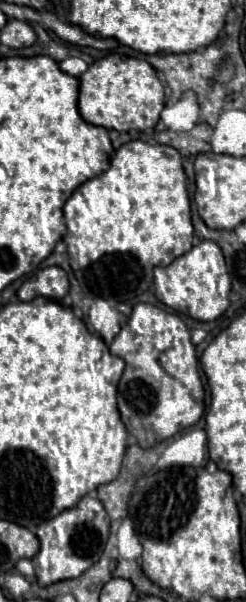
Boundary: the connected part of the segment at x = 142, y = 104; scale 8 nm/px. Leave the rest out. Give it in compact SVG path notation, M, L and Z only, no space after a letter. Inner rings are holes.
M109 54L93 62L79 76L79 114L85 122L103 126L107 130L147 130L155 128L165 106L165 90L157 70L139 58Z

